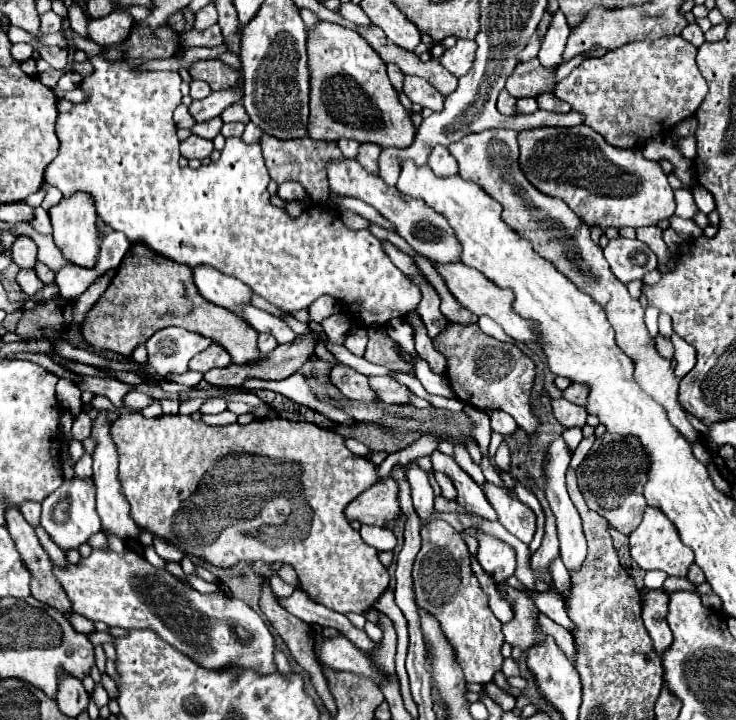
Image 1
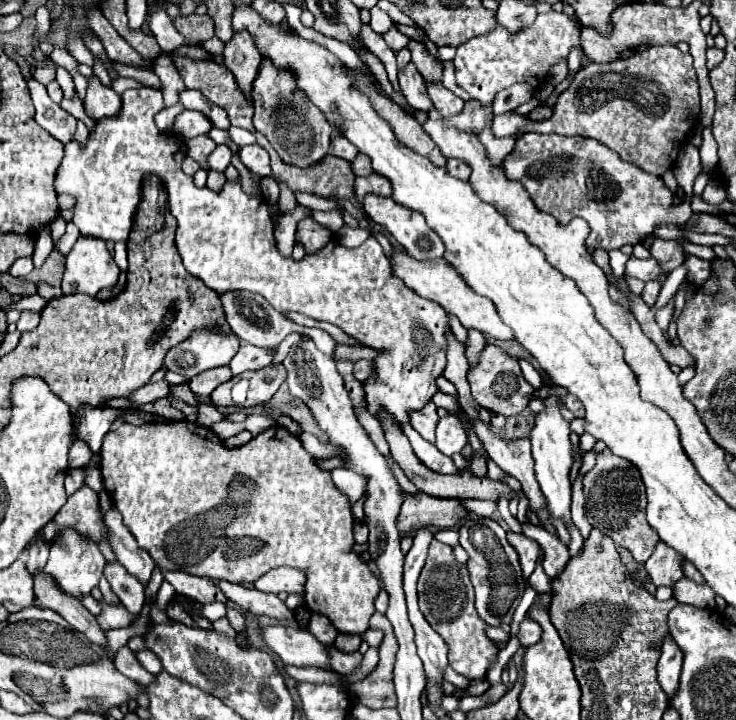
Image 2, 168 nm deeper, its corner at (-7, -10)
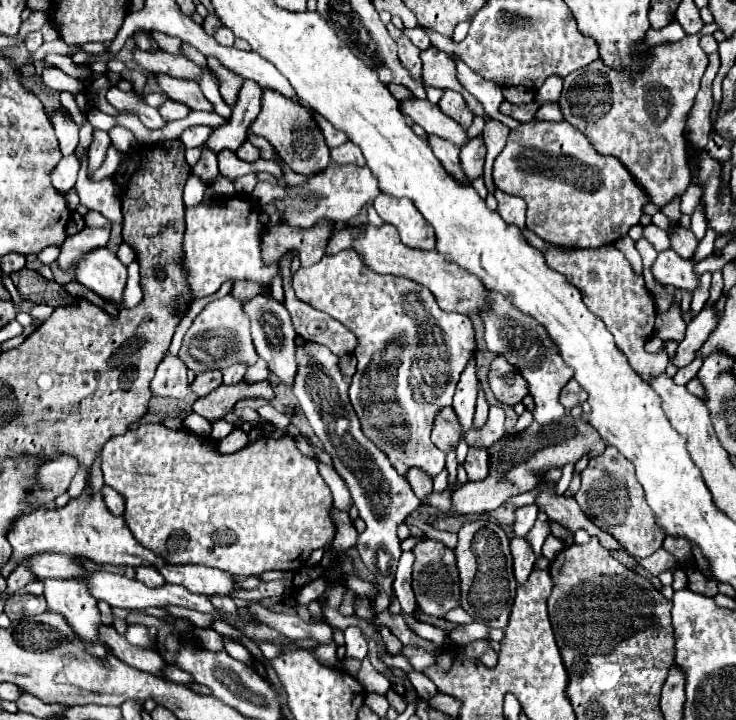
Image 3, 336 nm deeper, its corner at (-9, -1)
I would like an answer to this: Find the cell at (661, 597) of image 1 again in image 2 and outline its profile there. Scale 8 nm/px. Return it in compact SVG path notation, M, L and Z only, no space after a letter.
M668 636L662 644L662 656L658 662L658 682L666 692L668 700L674 698L680 684L680 668L682 668L682 650L678 650L676 642Z

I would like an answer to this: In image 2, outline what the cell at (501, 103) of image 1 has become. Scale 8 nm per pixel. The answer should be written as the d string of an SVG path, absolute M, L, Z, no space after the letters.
M650 46L630 58L606 62L606 64L586 64L578 70L570 86L558 96L558 104L554 106L554 114L548 120L532 122L526 116L518 116L514 112L494 116L492 132L502 136L514 136L518 130L524 132L542 132L542 134L564 134L564 136L586 136L614 150L624 162L630 162L642 168L648 174L662 176L666 174L686 142L688 132L694 128L700 114L700 96L696 70L692 66L692 56L688 52L680 52L676 46Z

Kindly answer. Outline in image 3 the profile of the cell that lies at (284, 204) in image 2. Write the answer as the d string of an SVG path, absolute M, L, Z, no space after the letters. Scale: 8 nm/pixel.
M244 141L244 145L240 145L240 149L236 151L236 155L242 159L242 161L248 161L248 163L254 163L260 159L260 149L256 145L252 145L250 141Z

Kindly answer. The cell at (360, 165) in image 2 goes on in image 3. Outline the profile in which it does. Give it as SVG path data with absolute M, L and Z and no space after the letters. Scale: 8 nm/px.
M344 143L330 151L330 157L334 163L352 163L352 165L366 165L362 151L354 143Z

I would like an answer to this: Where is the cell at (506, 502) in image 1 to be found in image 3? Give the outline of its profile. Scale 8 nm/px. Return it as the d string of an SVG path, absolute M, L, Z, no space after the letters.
M512 537L510 549L512 549L512 555L514 555L516 581L522 585L528 579L528 575L532 573L532 569L534 569L536 555L532 551L532 545L526 541L526 537Z

